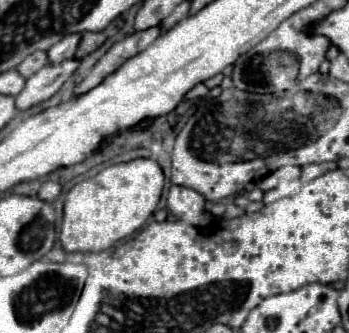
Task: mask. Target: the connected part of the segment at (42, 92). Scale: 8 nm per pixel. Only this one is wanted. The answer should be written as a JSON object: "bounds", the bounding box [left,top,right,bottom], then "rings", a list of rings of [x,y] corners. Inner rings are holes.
{"bounds":[16,60,78,112],"rings":[[[64,60],[62,64],[46,64],[44,68],[40,68],[32,78],[26,80],[24,90],[16,96],[16,108],[24,112],[52,98],[72,76],[78,64],[78,60]]]}

